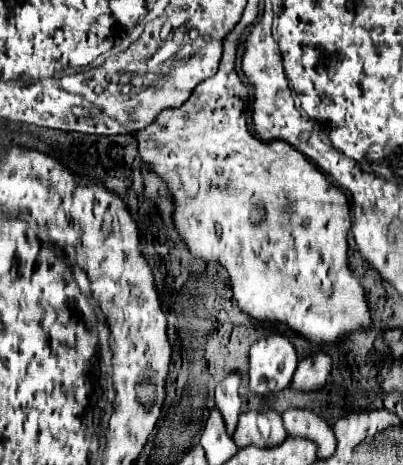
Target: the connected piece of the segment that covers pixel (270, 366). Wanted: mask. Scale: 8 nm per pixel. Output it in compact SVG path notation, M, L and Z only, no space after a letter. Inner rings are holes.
M270 335L252 345L248 357L250 391L258 397L286 389L298 367L294 345L284 335Z

